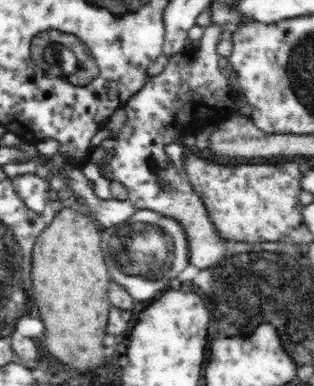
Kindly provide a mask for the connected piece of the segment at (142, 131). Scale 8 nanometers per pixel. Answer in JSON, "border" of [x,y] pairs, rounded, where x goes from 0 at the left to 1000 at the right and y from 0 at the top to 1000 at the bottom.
{"border":[[[678,60],[650,70],[643,96],[611,132],[586,132],[535,148],[525,181],[516,181],[500,197],[475,197],[462,223],[436,244],[424,244],[408,264],[398,264],[392,280],[401,285],[404,313],[376,345],[373,381],[354,391],[344,420],[354,466],[398,482],[408,495],[408,518],[436,541],[490,544],[570,573],[602,624],[602,684],[637,697],[678,689],[678,679],[691,679],[742,627],[720,627],[697,614],[646,521],[615,490],[615,479],[602,474],[599,456],[589,446],[564,443],[564,433],[545,422],[522,383],[532,373],[548,373],[570,347],[576,355],[602,342],[624,347],[640,316],[701,319],[739,298],[768,298],[755,231],[736,223],[736,212],[697,179],[701,142],[691,137],[691,114],[704,109],[710,80],[713,73],[691,73]]]}

